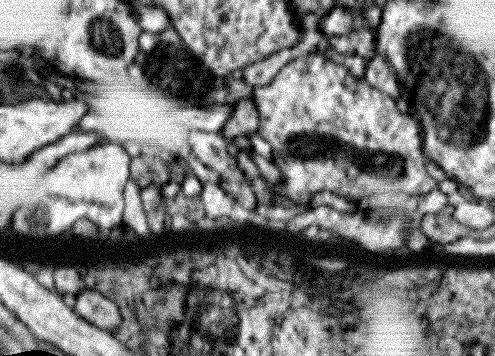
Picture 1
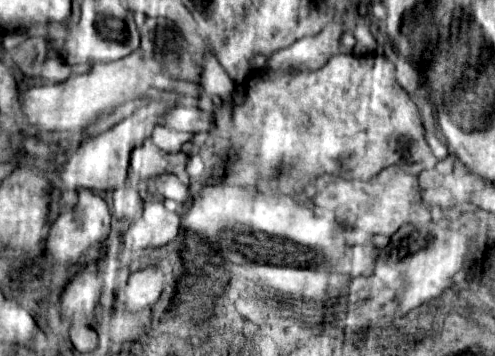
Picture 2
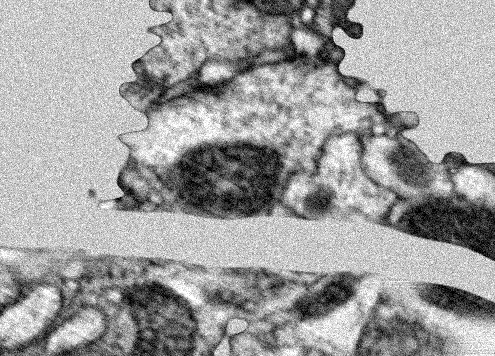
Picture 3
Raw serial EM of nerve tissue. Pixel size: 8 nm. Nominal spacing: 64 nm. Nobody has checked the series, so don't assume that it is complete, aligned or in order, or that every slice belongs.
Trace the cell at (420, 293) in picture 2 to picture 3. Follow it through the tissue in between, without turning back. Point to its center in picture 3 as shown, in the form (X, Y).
(330, 318)

